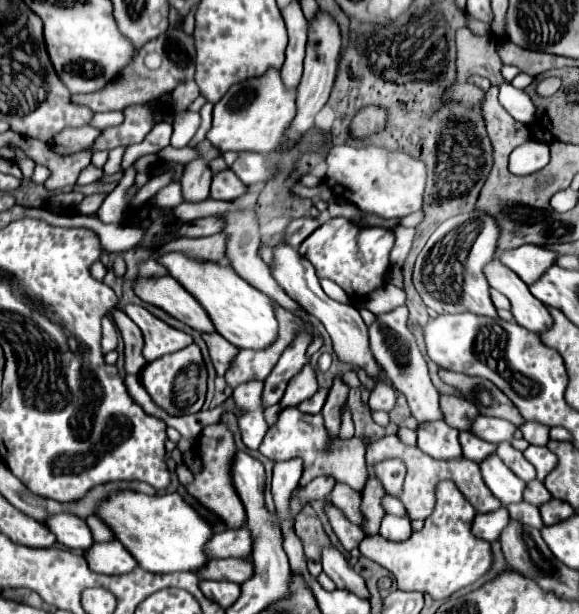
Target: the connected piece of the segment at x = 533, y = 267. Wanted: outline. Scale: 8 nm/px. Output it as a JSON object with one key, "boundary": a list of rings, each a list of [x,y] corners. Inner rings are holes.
{"boundary":[[[523,245],[511,251],[503,251],[499,255],[501,263],[513,269],[527,285],[533,285],[537,279],[541,279],[549,267],[555,265],[559,253],[539,247],[539,245]]]}

